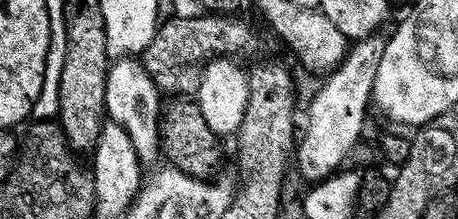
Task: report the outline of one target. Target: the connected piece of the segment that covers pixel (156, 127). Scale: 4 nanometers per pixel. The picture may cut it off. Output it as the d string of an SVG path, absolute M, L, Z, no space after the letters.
M119 57L107 68L107 84L105 85L105 111L110 122L120 123L125 133L133 141L133 149L139 154L140 160L147 161L161 151L161 92L151 80L151 75L143 67L142 62L135 57Z

